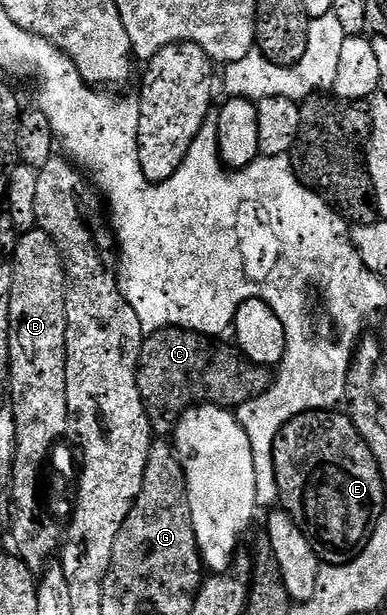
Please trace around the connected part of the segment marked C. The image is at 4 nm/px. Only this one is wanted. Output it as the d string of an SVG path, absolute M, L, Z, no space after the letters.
M168 326L166 330L156 330L148 333L143 340L139 353L139 371L137 372L137 388L141 392L141 400L147 409L147 418L151 421L152 431L156 435L170 435L175 423L181 415L193 406L206 404L236 408L261 396L270 387L273 374L266 365L251 362L246 354L242 354L234 345L218 342L218 337L210 334L199 334L196 330L181 330L177 326Z

